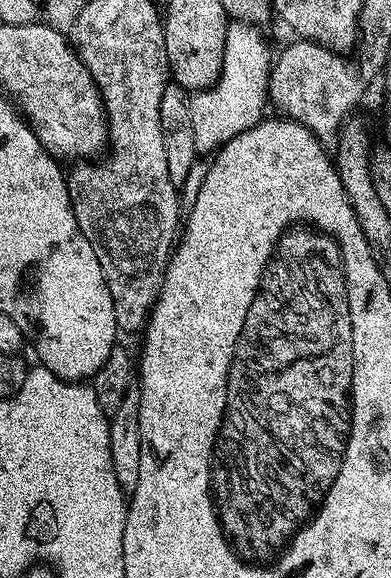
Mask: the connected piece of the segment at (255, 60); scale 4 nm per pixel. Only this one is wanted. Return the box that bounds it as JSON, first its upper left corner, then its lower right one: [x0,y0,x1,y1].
[190,22,271,152]

